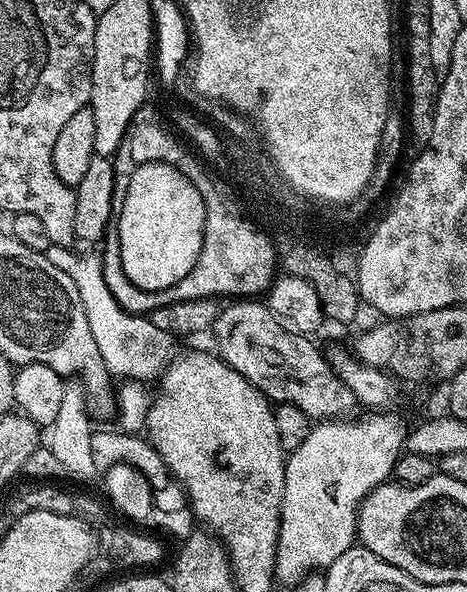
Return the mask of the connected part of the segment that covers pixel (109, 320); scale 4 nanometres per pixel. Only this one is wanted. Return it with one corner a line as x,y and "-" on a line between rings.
51,246
46,256
56,269
64,269
68,277
72,277
76,290
80,293
80,301
84,301
84,313
88,313
88,325
92,329
92,337
96,337
96,349
100,349
100,357
104,357
104,365
111,376
124,381
154,381
165,371
176,354
175,336
152,325
146,315
134,315
125,311
112,297
112,289
108,289
108,281
104,281
102,261
97,254
77,255
74,247

